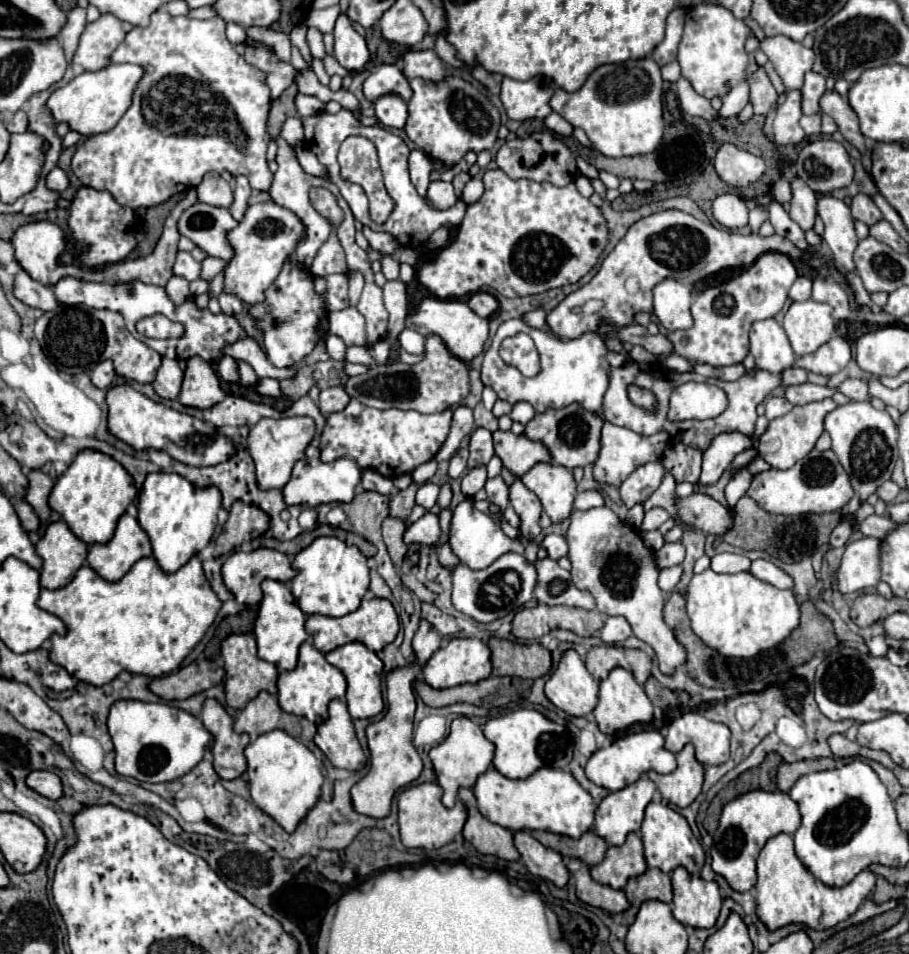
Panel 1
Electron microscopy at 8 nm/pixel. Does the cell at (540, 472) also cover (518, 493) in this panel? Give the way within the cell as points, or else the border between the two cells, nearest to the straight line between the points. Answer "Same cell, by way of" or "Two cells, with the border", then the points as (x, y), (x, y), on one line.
Two cells, with the border (521, 478), (521, 481), (525, 484), (525, 487), (527, 487), (529, 491), (535, 493), (535, 495), (539, 498), (539, 501), (541, 501), (543, 513)

